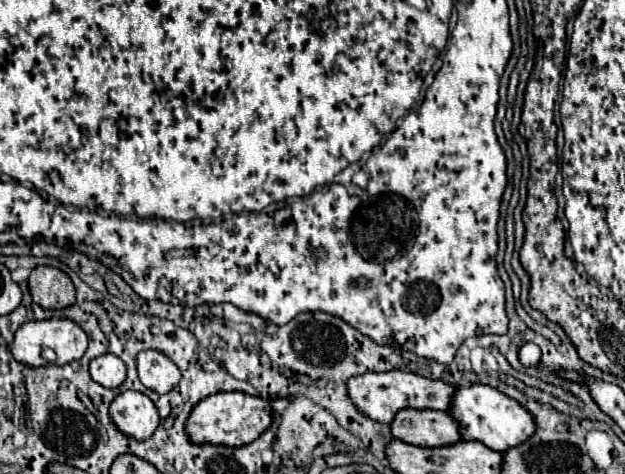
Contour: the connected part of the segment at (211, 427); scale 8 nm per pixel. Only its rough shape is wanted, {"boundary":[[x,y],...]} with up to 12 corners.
{"boundary":[[240,391],[202,399],[194,443],[246,445],[272,423],[276,397]]}

